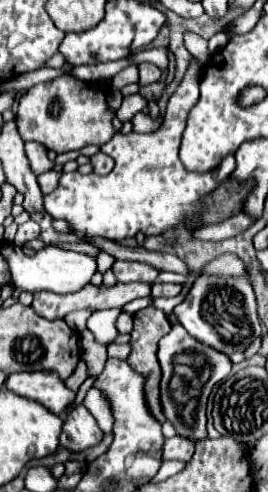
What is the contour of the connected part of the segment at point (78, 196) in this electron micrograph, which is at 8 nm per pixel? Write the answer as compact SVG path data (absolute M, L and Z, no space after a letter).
M199 59L191 61L183 81L169 97L165 119L157 131L145 135L121 135L117 131L111 141L101 145L101 151L113 157L115 169L105 177L63 173L57 189L45 195L45 211L53 219L67 221L79 239L105 237L119 241L125 237L135 237L137 231L157 235L177 223L191 229L191 219L201 209L201 197L213 191L217 181L223 181L235 169L234 154L228 154L230 157L225 157L215 171L207 173L191 173L179 161L179 139L185 129L185 117L199 97L197 79L201 67L203 63Z

